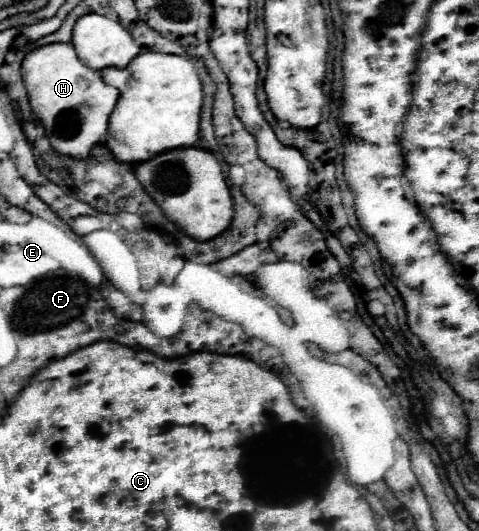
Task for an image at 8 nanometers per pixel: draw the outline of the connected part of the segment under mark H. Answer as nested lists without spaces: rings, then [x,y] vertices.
[[[48,44],[48,46],[36,48],[34,52],[30,52],[24,58],[22,76],[24,76],[26,90],[28,90],[28,100],[30,100],[32,112],[42,122],[42,126],[46,128],[46,134],[50,138],[52,148],[64,156],[70,156],[70,158],[78,158],[78,160],[88,158],[92,148],[108,132],[108,118],[110,118],[118,98],[120,98],[120,90],[106,84],[102,80],[100,70],[92,70],[86,64],[82,64],[80,58],[76,56],[76,50],[72,44]]]

